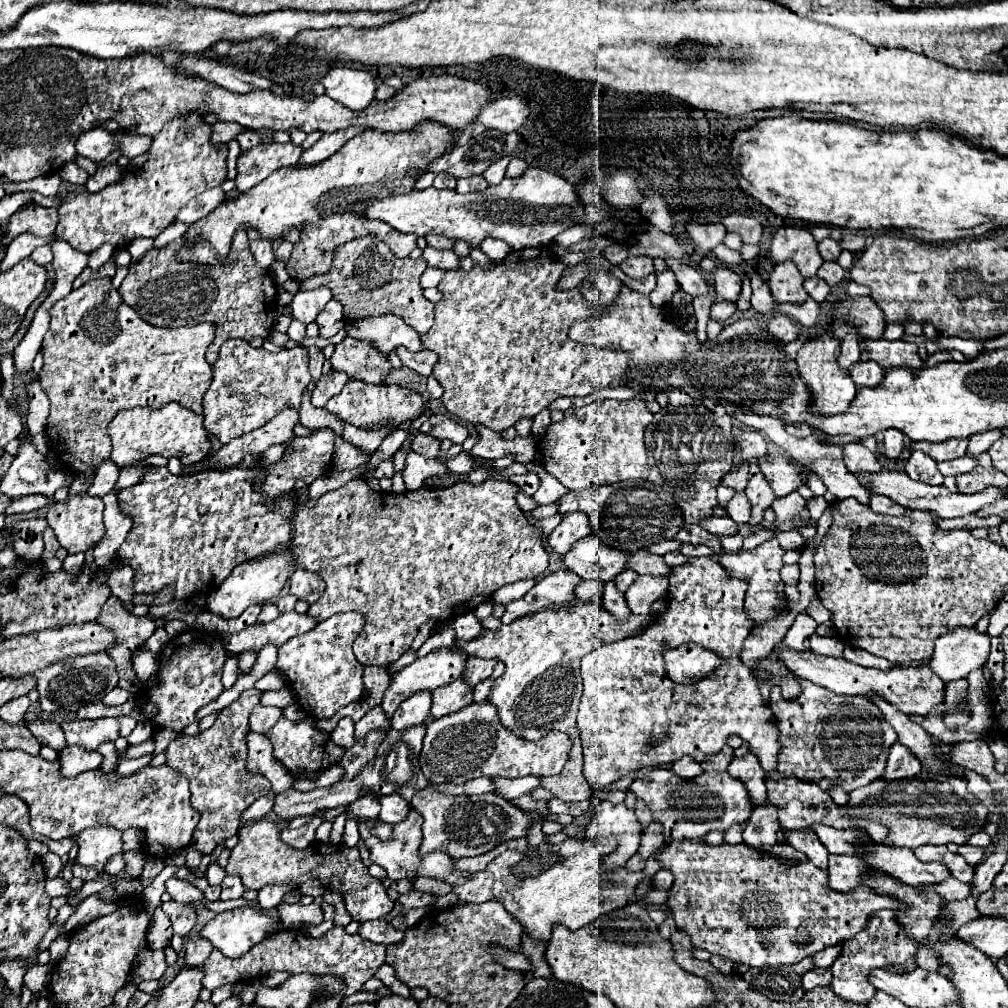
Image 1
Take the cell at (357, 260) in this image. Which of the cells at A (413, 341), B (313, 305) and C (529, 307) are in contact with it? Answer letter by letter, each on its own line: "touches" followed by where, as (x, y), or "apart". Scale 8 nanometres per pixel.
A: touches (385, 314)
B: touches (318, 287)
C: touches (433, 321)

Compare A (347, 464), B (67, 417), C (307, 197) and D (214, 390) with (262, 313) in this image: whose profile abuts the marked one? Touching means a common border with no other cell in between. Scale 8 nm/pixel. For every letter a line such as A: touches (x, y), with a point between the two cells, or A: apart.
A: apart
B: touches (171, 327)
C: touches (203, 262)
D: touches (222, 343)

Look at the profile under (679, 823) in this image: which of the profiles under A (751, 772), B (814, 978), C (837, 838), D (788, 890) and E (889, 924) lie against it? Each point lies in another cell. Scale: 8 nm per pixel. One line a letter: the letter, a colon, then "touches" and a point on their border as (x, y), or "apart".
A: touches (743, 785)
B: apart
C: apart
D: touches (685, 838)
E: apart

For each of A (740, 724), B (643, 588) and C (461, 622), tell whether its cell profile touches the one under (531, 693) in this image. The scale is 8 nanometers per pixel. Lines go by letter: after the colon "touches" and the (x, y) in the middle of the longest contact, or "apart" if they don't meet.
A: touches (582, 691)
B: touches (639, 614)
C: touches (471, 638)

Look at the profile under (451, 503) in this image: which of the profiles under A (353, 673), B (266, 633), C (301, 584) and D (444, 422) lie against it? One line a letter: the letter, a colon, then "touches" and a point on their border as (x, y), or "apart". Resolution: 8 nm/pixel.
A: touches (358, 635)
B: touches (313, 618)
C: touches (320, 576)
D: apart

